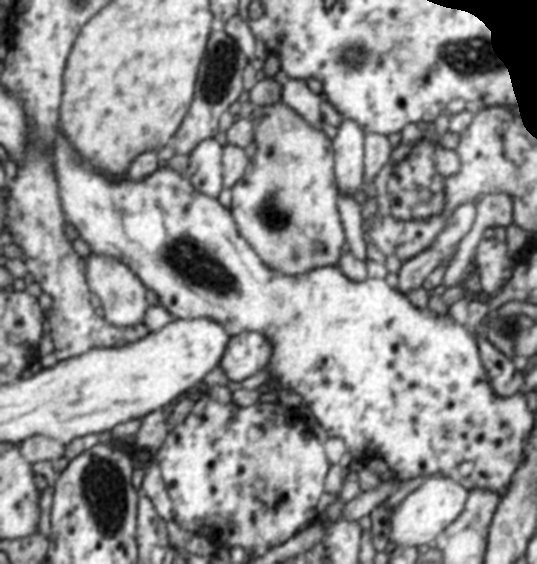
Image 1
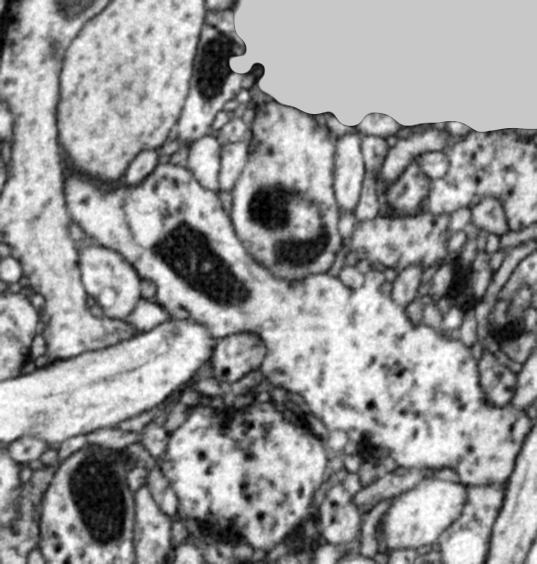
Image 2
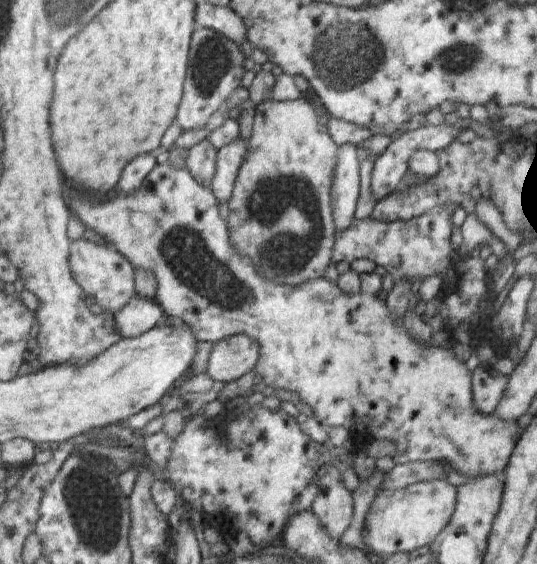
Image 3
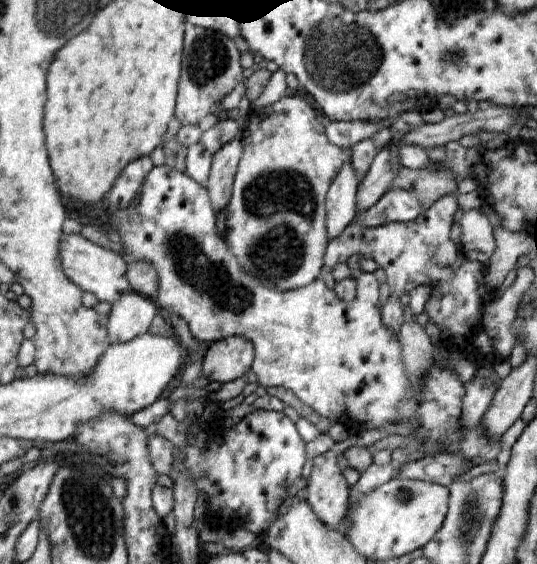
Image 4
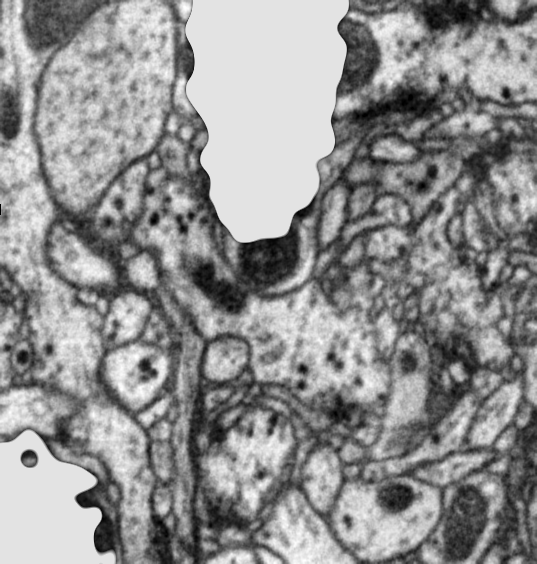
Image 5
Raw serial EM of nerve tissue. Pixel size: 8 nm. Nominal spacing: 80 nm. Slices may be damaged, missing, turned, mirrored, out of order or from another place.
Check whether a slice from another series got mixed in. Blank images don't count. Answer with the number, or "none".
none

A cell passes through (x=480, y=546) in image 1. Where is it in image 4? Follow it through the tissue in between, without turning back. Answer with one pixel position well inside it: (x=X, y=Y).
(x=456, y=552)

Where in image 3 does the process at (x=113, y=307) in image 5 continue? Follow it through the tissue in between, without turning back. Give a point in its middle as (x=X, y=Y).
(x=138, y=316)

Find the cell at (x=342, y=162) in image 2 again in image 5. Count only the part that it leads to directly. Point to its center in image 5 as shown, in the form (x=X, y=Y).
(x=334, y=213)

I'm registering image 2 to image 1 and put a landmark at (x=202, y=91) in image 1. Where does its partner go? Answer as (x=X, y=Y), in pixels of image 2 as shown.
(x=202, y=88)

